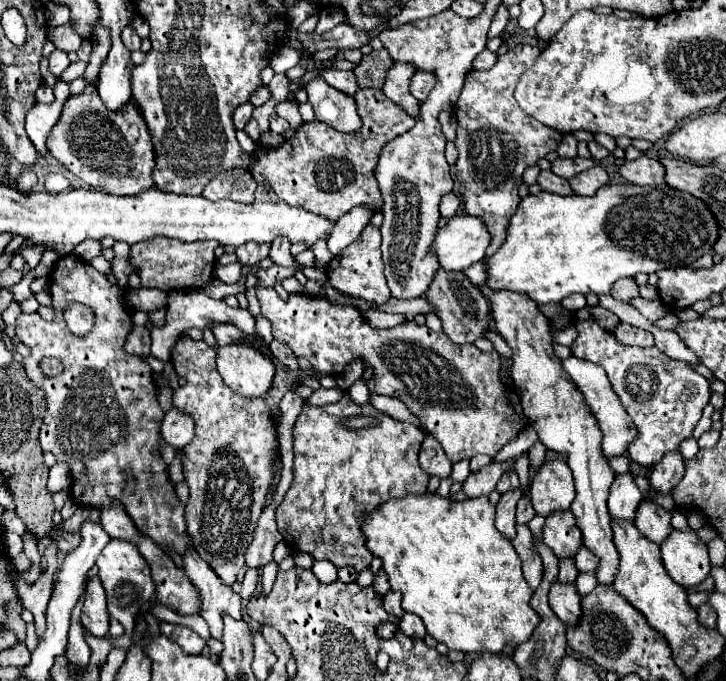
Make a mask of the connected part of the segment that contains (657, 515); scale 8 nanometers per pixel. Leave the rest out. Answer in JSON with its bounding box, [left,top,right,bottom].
[634,499,672,543]

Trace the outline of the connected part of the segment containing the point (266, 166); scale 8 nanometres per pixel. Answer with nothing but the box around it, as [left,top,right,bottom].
[250,89,414,219]

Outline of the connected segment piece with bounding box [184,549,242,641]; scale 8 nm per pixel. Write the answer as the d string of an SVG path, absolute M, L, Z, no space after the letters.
M190 549L184 557L186 575L192 585L200 593L200 615L210 625L210 633L214 639L222 639L224 615L232 615L232 619L242 619L240 611L240 595L236 595L228 585L220 583L220 577L200 559L200 555Z

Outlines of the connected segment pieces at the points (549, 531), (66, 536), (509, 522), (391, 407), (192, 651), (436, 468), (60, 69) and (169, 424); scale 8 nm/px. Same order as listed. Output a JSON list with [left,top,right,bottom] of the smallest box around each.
[[544,511,582,557],[58,533,80,553],[496,487,522,539],[370,395,422,429],[160,623,206,655],[418,431,452,479],[50,51,70,77],[162,407,196,449]]

